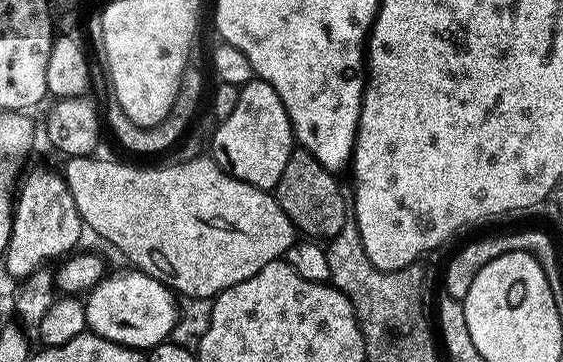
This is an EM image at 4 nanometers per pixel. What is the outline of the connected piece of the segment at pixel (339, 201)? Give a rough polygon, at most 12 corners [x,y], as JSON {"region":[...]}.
{"region":[[295,149],[276,198],[303,236],[336,238],[348,199],[335,172]]}

